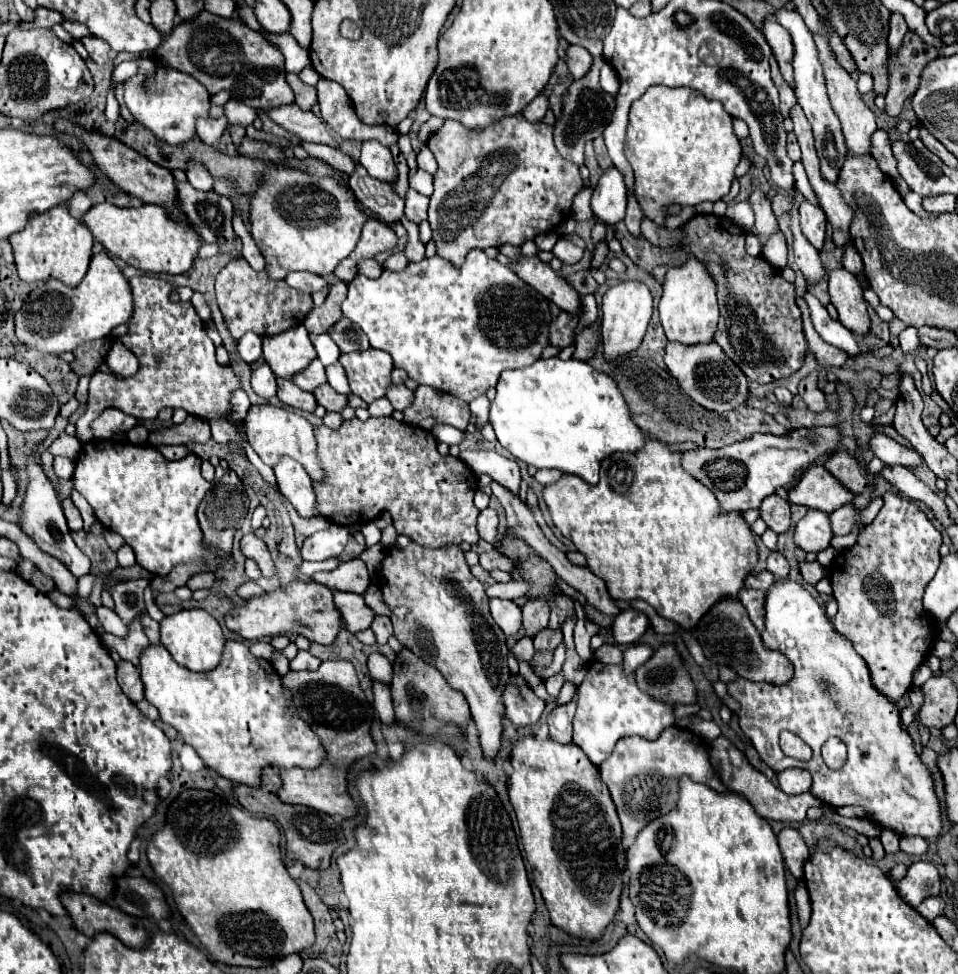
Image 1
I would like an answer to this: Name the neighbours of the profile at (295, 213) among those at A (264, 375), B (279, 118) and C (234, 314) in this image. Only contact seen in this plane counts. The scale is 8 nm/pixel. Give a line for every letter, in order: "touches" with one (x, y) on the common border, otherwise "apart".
A: apart
B: apart
C: touches (272, 276)

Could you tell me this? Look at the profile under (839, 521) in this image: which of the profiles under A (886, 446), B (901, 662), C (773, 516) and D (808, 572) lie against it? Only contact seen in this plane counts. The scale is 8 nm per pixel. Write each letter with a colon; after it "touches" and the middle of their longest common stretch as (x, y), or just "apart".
A: apart
B: touches (877, 513)
C: apart
D: apart

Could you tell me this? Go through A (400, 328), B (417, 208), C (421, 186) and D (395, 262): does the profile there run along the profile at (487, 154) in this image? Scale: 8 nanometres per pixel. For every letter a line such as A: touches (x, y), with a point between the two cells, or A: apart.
A: touches (464, 258)
B: touches (427, 208)
C: touches (432, 187)
D: apart

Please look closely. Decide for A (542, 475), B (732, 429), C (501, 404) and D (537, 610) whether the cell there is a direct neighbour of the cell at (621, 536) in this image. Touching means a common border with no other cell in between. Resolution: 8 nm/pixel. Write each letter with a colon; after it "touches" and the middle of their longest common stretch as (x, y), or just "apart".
A: touches (554, 481)
B: touches (658, 439)
C: touches (601, 463)
D: apart

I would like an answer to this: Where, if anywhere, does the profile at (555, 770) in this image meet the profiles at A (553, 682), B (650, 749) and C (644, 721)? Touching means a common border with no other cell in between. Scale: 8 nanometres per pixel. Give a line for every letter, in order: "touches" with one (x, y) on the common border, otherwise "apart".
A: apart
B: touches (609, 793)
C: touches (584, 753)

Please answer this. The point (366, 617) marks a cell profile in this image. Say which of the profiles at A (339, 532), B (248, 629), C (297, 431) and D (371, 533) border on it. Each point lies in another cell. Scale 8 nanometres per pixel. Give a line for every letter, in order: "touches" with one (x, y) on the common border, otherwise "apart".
A: apart
B: touches (336, 608)
C: apart
D: apart

